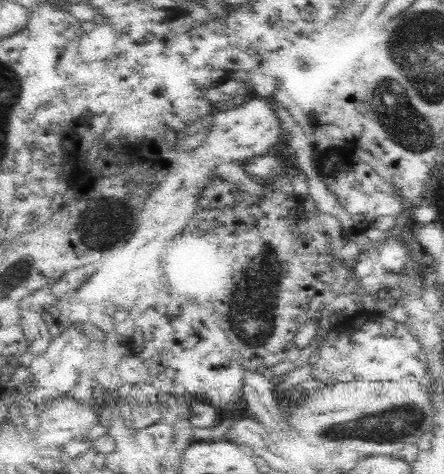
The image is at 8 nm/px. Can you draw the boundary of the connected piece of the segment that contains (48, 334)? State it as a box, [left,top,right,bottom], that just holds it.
[23,310,55,358]

